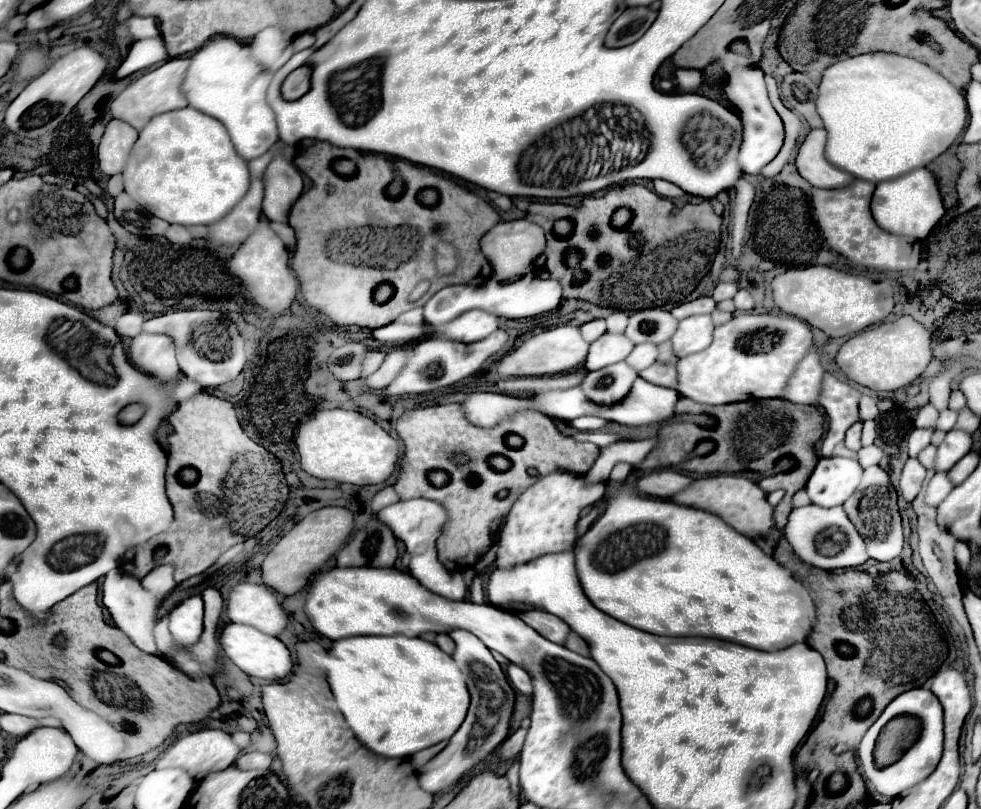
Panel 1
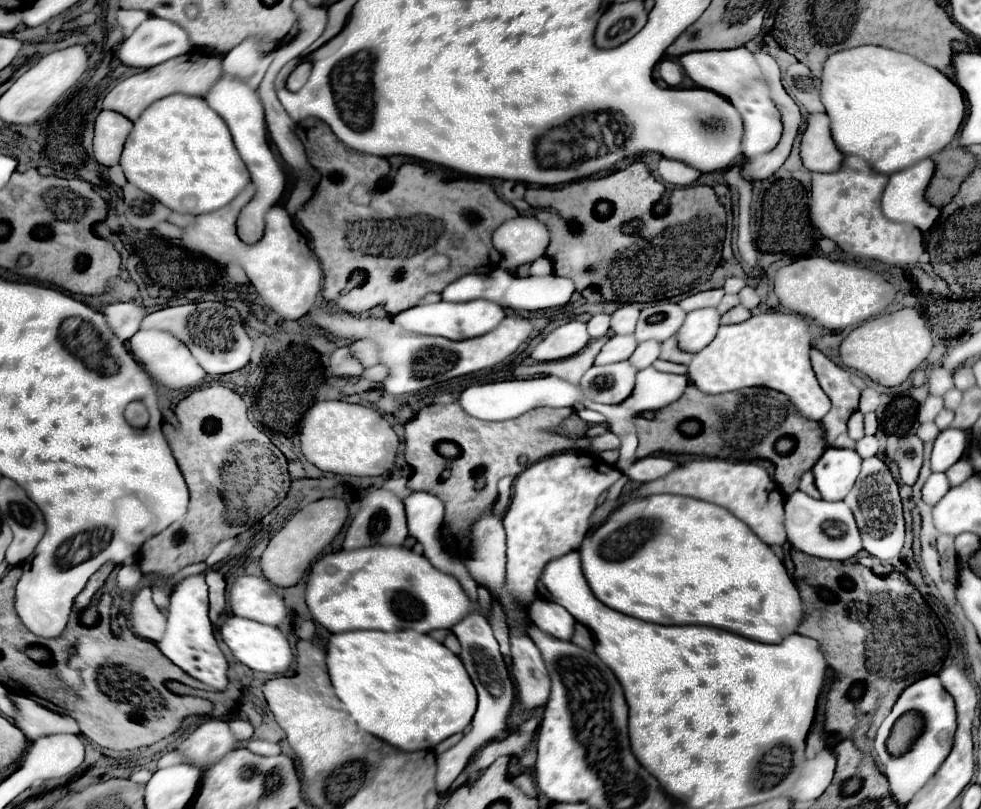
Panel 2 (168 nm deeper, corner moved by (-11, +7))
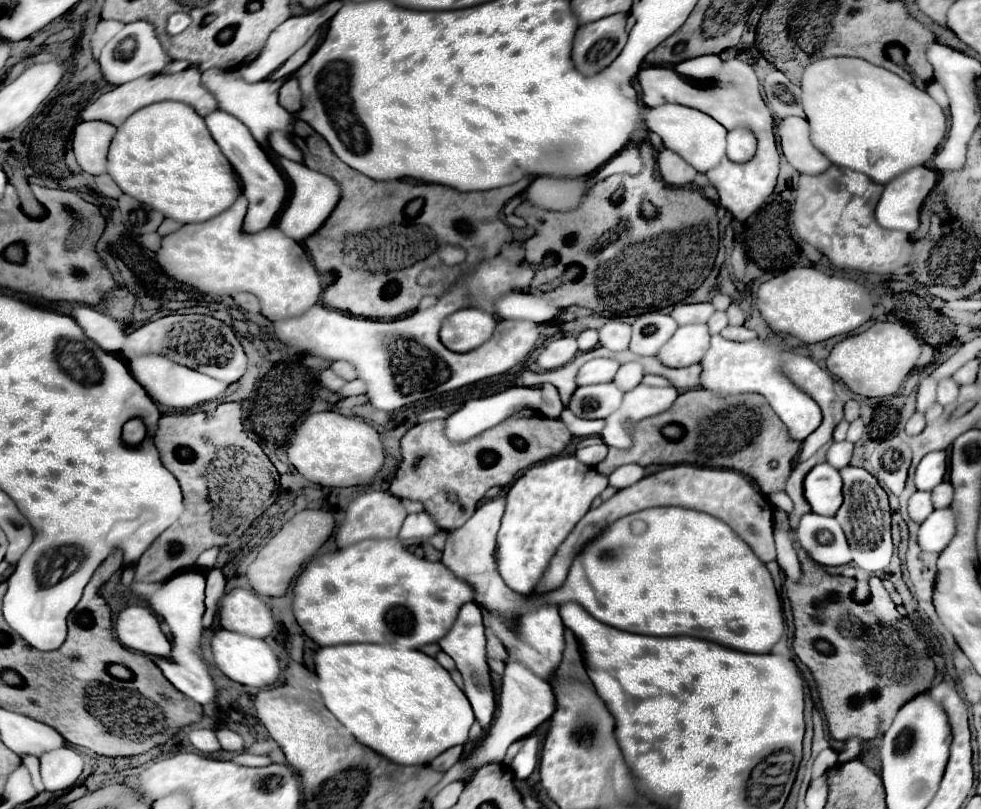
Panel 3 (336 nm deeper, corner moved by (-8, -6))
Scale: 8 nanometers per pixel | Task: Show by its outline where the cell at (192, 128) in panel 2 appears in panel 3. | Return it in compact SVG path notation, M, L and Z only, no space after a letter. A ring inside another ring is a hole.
M170 100L144 106L126 118L122 126L118 126L108 148L108 174L124 194L144 202L146 206L152 206L154 210L160 210L166 218L172 218L180 224L214 218L216 214L228 210L228 206L232 206L242 192L236 172L216 146L214 138L208 134L204 120L188 104Z

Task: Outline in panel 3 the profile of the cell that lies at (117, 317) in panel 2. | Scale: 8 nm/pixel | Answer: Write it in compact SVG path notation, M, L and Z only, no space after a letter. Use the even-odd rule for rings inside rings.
M86 304L72 306L68 316L72 316L78 322L78 326L84 330L84 334L92 342L96 342L102 350L118 352L120 346L124 344L126 332L120 328L120 322L102 312L96 312L92 306Z

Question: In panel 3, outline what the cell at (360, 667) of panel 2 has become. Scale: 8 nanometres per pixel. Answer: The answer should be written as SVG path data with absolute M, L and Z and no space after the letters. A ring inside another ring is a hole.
M388 644L328 646L318 648L314 656L314 670L318 676L316 690L324 706L338 718L340 724L352 732L360 744L372 748L396 764L430 764L444 750L468 740L468 730L474 722L474 712L468 698L454 684L450 674L440 668L434 658L420 650L396 648Z

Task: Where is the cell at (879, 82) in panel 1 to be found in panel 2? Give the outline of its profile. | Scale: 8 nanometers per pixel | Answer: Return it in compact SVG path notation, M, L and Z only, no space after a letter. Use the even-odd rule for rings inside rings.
M875 45L827 57L821 97L831 117L831 135L845 155L865 159L875 171L891 175L947 147L965 119L965 99L957 83L921 59Z

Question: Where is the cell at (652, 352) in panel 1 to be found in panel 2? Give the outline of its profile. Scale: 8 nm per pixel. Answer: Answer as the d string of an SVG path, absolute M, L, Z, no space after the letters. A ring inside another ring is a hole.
M645 341L645 343L639 343L635 353L629 357L629 361L637 369L645 369L645 367L653 365L653 361L659 359L659 353L661 353L661 343L659 341Z

